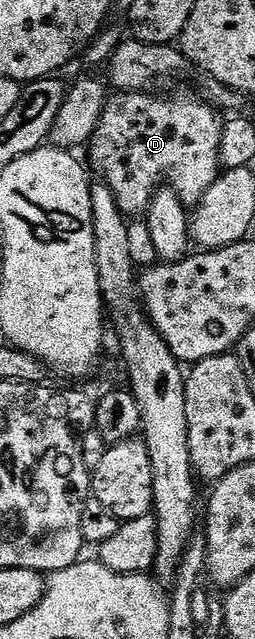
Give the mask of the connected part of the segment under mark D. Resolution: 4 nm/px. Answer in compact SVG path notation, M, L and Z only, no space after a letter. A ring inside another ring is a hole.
M150 91L115 92L107 100L102 118L88 142L89 168L102 176L99 178L112 191L120 211L127 215L145 214L150 208L150 200L163 183L176 191L183 205L193 207L220 175L220 135L224 121L218 118L219 110L209 100L201 96L198 98L194 93L174 93L171 97L154 96L158 95Z

